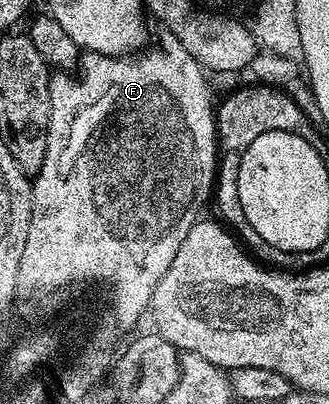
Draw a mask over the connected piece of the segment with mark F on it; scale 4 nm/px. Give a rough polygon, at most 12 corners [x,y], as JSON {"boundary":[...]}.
{"boundary":[[83,53],[50,79],[19,287],[123,322],[211,201],[207,71]]}

